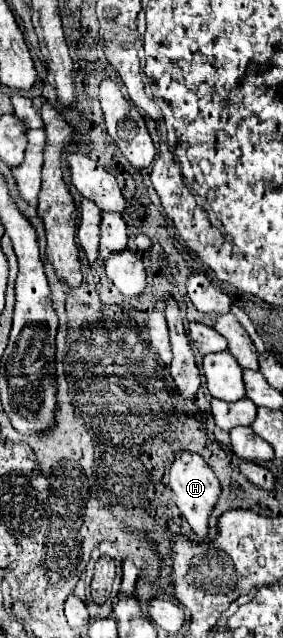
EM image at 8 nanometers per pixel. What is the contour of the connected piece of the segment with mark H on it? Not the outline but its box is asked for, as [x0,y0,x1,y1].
[169,452,221,538]

